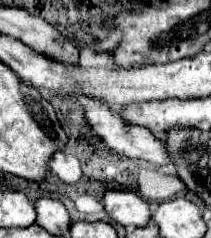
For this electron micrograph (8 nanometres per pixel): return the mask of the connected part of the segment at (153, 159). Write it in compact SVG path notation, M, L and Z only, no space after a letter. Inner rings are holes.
M79 97L79 101L83 103L83 115L87 119L87 125L93 129L95 135L99 135L107 147L111 147L113 151L133 157L133 159L143 159L151 165L167 165L169 155L167 149L161 145L161 141L155 139L153 133L149 133L147 129L141 129L139 125L125 125L125 121L121 121L121 117L117 117L117 113L113 113L113 107L107 101L95 99L95 97Z

